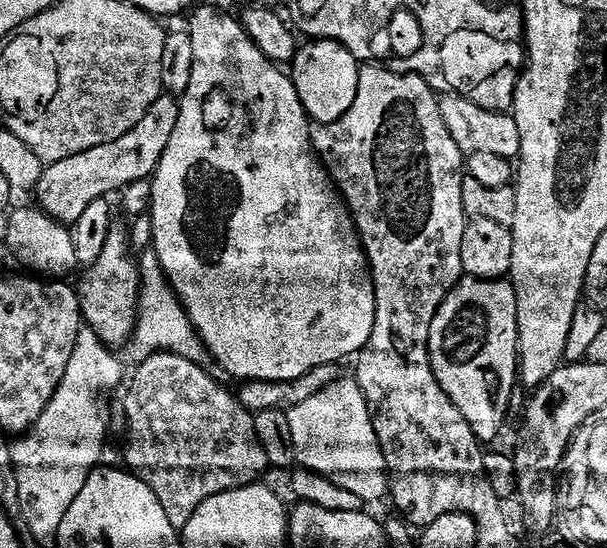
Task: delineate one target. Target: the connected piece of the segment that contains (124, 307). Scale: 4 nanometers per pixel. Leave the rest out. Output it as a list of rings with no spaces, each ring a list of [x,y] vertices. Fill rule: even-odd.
[[[111,226],[101,255],[84,271],[87,272],[83,280],[77,283],[84,324],[105,344],[126,344],[135,334],[139,309],[139,264],[131,250],[126,226]]]

